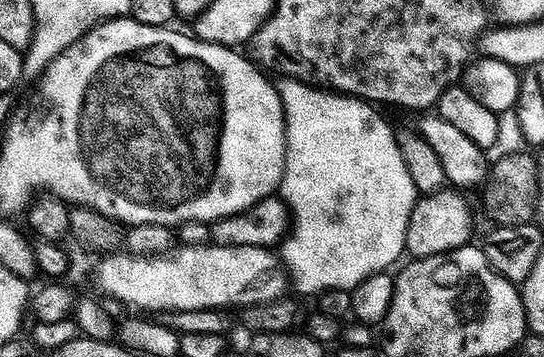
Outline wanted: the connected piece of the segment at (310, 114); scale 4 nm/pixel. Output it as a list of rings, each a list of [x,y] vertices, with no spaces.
[[[289,78],[279,79],[276,87],[278,96],[282,100],[282,109],[286,115],[286,172],[282,176],[280,196],[292,217],[292,234],[285,237],[280,248],[281,263],[285,265],[288,272],[288,267],[290,267],[291,273],[289,272],[289,275],[292,277],[292,288],[303,292],[306,296],[311,296],[311,298],[317,297],[323,292],[330,292],[334,288],[347,290],[359,288],[369,276],[393,269],[393,264],[406,252],[408,226],[414,213],[414,205],[418,203],[420,194],[412,182],[412,174],[408,174],[408,166],[404,166],[399,137],[397,135],[394,137],[393,130],[380,117],[374,116],[375,109],[369,103],[357,98],[347,98],[345,95],[335,94],[333,91],[323,90],[317,86]]]

